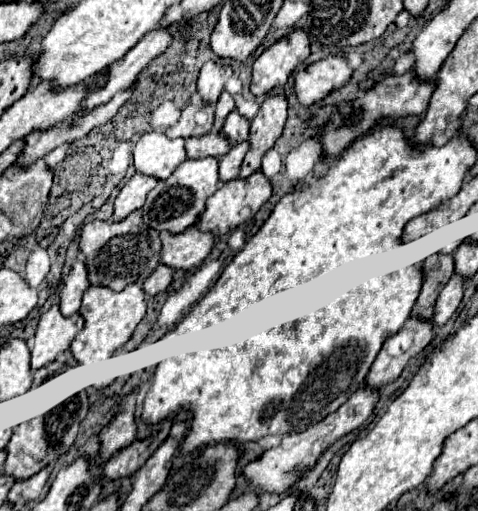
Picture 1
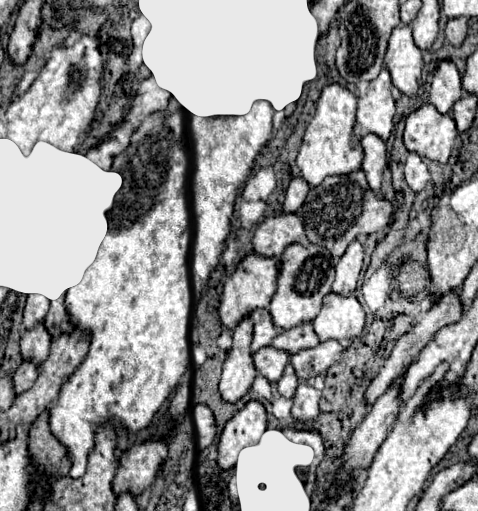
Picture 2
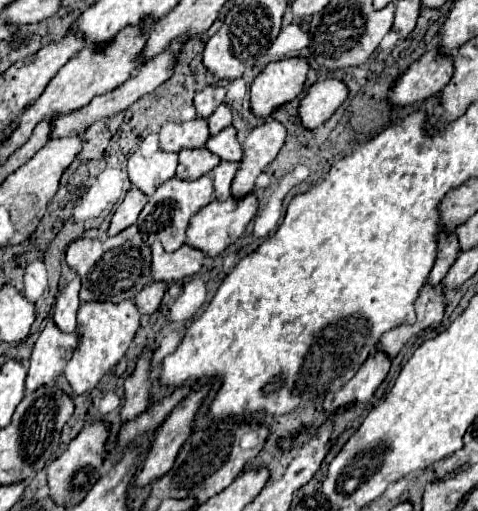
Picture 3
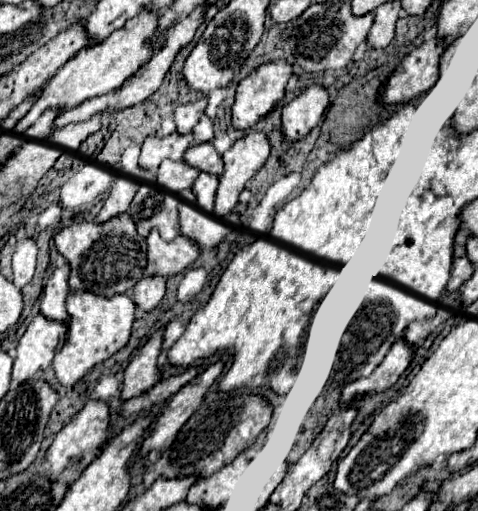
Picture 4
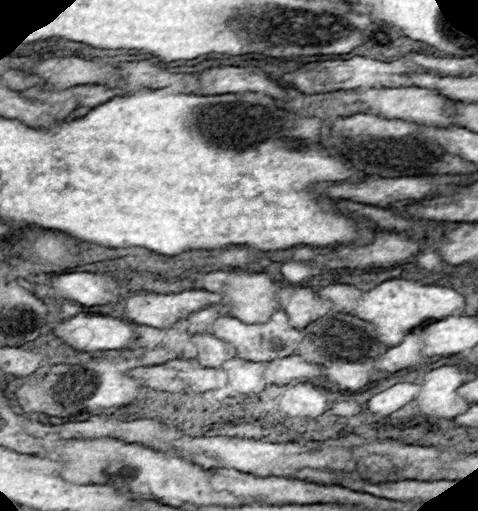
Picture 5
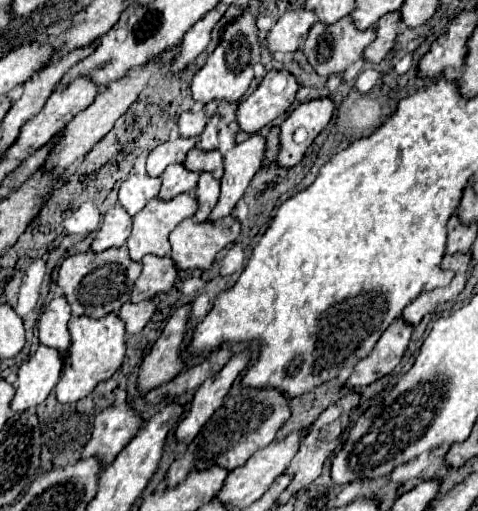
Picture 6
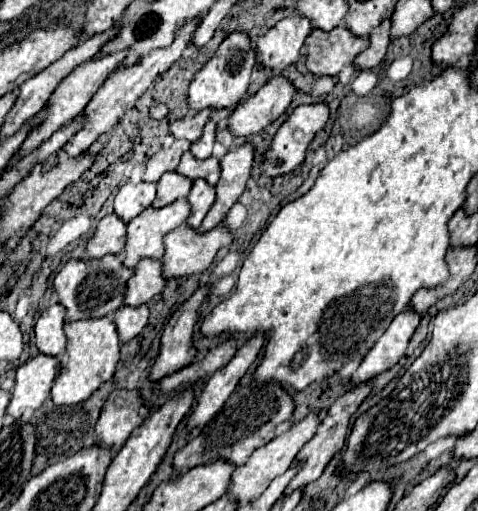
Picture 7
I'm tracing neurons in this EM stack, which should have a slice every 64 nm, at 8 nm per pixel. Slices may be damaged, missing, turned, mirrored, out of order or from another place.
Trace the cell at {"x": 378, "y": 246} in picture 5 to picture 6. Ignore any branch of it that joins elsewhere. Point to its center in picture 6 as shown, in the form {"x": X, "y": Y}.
{"x": 164, "y": 364}

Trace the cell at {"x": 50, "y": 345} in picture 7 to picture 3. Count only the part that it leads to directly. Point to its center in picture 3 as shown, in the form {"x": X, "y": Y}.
{"x": 65, "y": 313}

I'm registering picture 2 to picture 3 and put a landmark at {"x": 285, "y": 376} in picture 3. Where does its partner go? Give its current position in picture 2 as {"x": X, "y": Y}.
{"x": 177, "y": 156}

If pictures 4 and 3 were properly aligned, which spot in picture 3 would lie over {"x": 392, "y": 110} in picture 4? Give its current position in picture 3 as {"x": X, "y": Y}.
{"x": 409, "y": 105}

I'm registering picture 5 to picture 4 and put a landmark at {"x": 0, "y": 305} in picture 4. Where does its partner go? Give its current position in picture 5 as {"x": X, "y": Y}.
{"x": 437, "y": 392}

